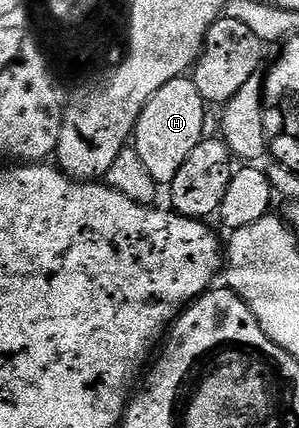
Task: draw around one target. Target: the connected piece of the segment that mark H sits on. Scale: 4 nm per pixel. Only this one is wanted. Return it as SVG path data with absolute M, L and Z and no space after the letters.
M186 76L164 84L164 88L148 100L134 126L132 149L140 156L144 168L148 168L148 176L152 176L154 182L168 184L173 180L192 148L202 142L207 133L206 110L208 103L200 96L193 80Z

